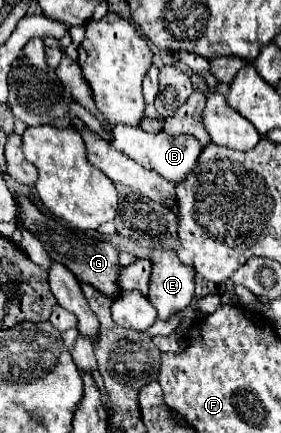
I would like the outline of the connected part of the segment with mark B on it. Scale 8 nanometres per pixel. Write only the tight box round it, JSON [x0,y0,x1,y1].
[111,124,203,182]

